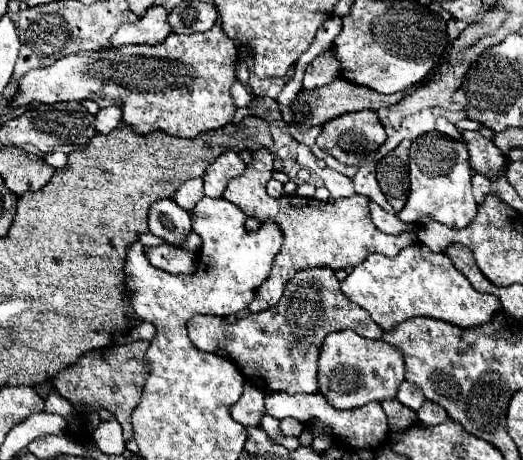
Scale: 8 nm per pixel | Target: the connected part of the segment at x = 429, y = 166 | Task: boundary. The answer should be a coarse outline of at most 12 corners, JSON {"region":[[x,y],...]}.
{"region":[[464,142],[410,148],[406,224],[468,226],[478,210]]}

